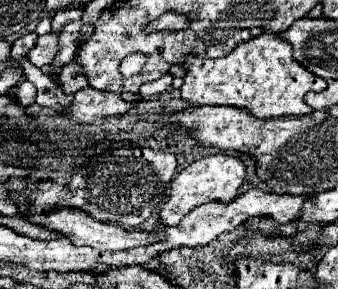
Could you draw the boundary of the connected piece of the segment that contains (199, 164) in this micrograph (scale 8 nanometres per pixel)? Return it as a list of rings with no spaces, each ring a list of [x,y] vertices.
[[[210,154],[210,156],[204,156],[196,162],[192,162],[188,168],[184,168],[180,174],[176,174],[176,178],[172,182],[170,200],[164,204],[164,208],[160,212],[160,222],[162,224],[178,224],[196,206],[202,206],[212,200],[222,200],[222,202],[234,200],[244,178],[246,178],[246,166],[236,156]]]

